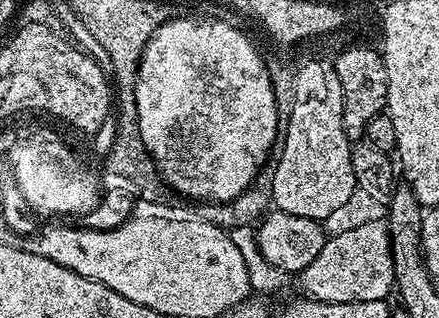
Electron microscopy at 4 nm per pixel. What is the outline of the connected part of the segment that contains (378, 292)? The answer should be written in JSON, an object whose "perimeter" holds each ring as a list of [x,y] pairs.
{"perimeter":[[[378,219],[375,221],[367,222],[361,226],[358,226],[347,232],[342,232],[333,237],[326,237],[325,243],[323,244],[323,252],[319,252],[319,256],[315,256],[315,260],[311,260],[311,264],[307,264],[307,268],[301,271],[299,275],[299,281],[301,281],[301,286],[305,289],[304,293],[308,297],[318,301],[318,302],[362,302],[363,300],[381,300],[384,301],[391,294],[396,282],[394,280],[394,256],[392,249],[392,231],[388,226],[388,221],[386,219]]]}

